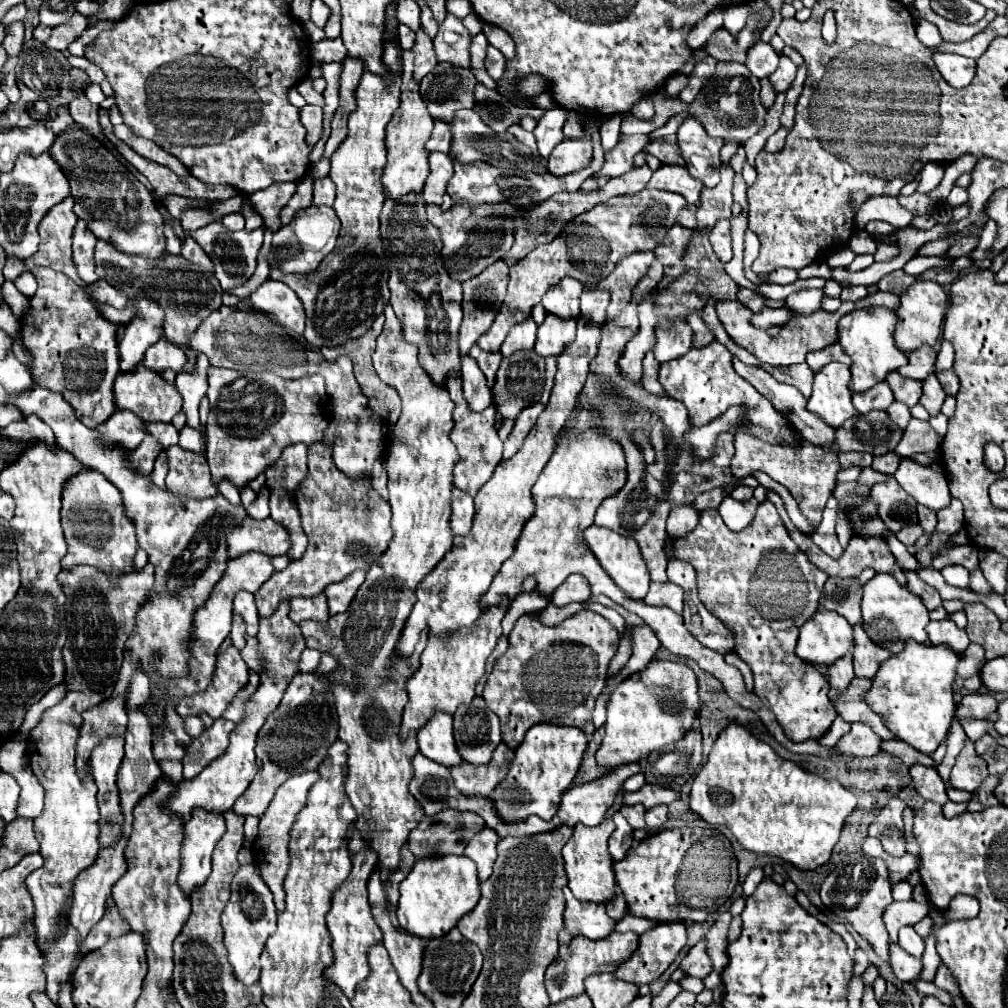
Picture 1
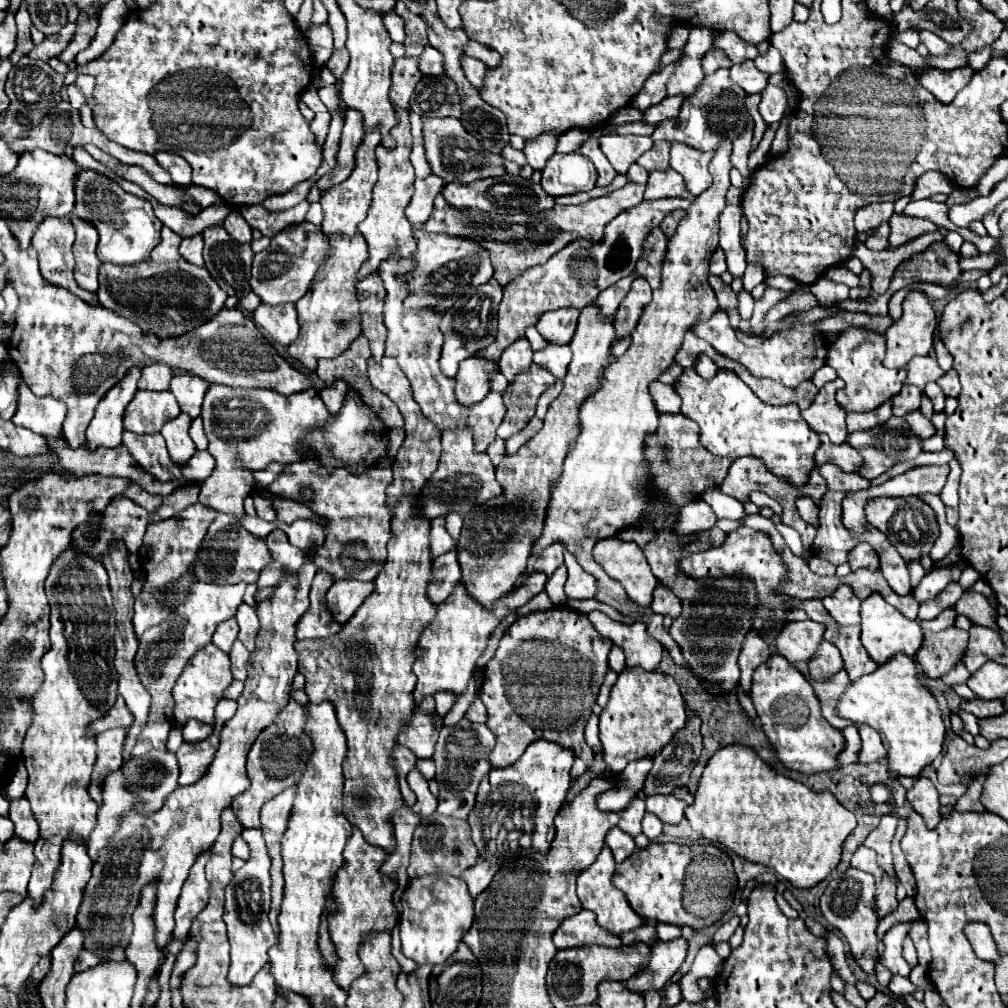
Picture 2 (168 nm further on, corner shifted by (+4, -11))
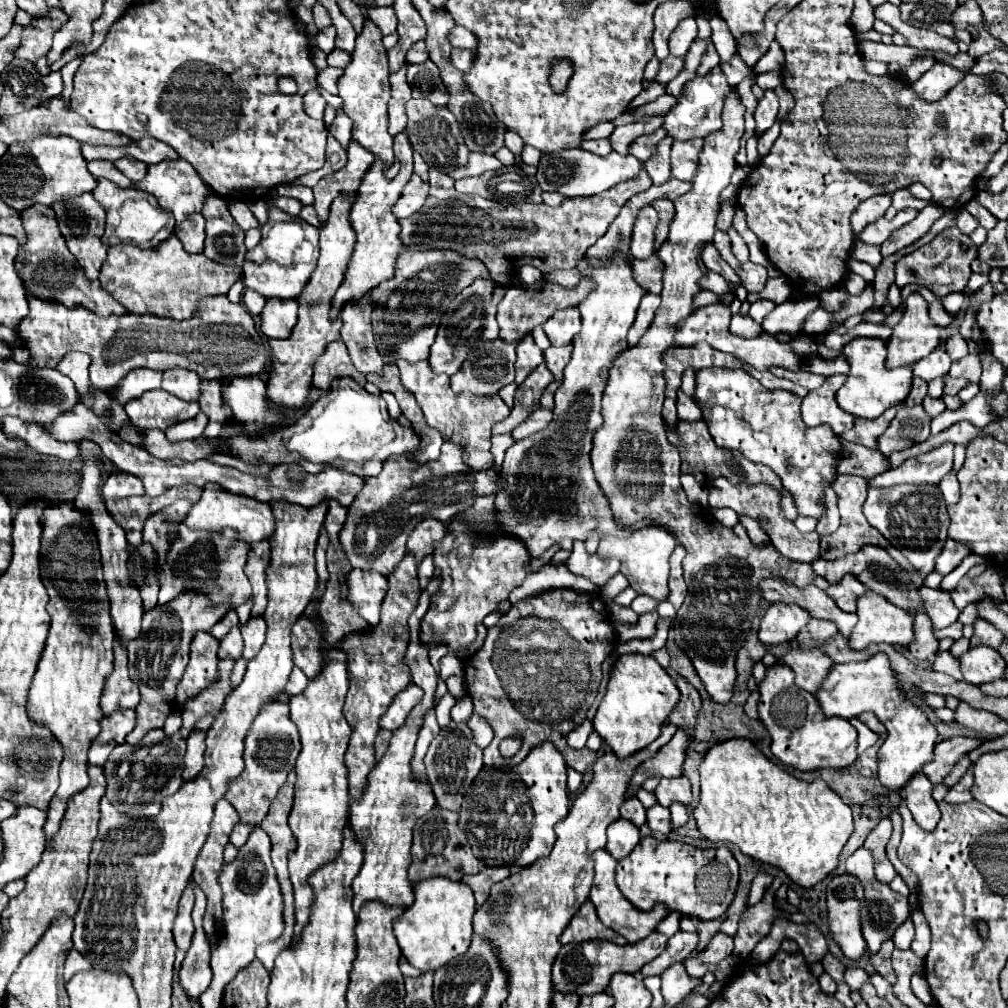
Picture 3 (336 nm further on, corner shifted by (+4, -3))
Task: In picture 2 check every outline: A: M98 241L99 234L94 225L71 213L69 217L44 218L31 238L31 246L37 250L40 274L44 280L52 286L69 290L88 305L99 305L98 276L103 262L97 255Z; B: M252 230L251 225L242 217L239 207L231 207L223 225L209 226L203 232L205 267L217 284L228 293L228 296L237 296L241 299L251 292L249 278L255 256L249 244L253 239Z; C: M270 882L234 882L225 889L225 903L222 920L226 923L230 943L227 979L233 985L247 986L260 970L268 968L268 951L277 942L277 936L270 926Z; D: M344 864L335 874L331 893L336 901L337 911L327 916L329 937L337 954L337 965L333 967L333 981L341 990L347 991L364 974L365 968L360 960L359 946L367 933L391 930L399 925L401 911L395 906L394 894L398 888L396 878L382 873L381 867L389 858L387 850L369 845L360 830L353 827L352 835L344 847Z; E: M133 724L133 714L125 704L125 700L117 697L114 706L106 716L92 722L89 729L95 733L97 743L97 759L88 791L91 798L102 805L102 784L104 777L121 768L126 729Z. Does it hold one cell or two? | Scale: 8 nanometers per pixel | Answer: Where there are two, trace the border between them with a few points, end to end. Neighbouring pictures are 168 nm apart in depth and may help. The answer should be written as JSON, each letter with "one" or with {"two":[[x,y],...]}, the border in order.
{"A":{"two":[[69,217],[74,231],[71,245],[74,256],[74,279],[83,289],[96,293]]},"B":{"two":[[223,225],[235,239],[248,243]]},"C":"one","D":"one","E":{"two":[[125,730],[121,726],[113,727],[96,735]]}}

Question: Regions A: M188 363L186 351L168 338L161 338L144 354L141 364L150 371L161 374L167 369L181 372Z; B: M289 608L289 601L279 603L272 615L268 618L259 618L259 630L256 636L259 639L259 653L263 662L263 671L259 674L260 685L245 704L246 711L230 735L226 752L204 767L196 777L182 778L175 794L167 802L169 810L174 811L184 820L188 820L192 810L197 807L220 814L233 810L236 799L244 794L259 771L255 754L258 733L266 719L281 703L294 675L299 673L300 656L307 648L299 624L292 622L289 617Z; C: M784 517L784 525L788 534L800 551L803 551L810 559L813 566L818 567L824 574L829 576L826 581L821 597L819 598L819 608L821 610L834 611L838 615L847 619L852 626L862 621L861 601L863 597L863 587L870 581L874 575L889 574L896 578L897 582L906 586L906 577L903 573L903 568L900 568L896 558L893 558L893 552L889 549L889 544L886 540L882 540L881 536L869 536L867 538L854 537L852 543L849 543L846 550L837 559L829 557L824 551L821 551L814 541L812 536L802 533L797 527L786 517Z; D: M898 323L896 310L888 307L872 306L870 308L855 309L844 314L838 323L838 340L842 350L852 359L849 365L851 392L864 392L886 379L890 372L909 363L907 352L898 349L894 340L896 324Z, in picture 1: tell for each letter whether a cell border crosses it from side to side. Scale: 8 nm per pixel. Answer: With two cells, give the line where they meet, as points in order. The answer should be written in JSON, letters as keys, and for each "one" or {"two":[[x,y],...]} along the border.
{"A":"one","B":"one","C":{"two":[[877,573],[871,567],[867,567],[859,575],[829,577]]},"D":"one"}

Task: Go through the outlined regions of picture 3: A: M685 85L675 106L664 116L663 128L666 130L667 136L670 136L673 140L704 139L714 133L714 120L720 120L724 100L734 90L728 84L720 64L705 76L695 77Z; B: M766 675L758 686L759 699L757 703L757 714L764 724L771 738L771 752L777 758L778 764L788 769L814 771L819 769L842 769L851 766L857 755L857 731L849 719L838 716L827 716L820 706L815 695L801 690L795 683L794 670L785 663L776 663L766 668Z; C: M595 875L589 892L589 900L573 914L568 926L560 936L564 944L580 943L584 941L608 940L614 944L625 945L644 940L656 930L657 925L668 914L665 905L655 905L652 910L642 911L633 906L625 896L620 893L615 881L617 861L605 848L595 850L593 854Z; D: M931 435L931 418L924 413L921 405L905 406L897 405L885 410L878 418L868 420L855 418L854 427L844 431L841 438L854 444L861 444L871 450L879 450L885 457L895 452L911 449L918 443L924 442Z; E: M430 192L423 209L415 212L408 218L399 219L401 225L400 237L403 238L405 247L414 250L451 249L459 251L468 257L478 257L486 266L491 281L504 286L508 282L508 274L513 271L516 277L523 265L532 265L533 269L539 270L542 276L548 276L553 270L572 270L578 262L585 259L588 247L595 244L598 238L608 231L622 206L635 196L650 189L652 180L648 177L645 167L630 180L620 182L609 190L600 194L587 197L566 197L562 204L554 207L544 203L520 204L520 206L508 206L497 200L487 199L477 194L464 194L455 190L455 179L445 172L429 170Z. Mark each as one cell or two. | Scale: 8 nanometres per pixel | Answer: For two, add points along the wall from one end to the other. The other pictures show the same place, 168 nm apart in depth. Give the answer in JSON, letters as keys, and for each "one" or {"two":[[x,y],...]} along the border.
{"A":"one","B":"one","C":{"two":[[589,899],[595,907],[597,917],[608,928],[619,933],[627,942]]},"D":{"two":[[900,406],[887,427],[875,440],[877,449]]},"E":"one"}

